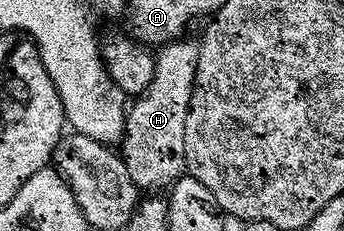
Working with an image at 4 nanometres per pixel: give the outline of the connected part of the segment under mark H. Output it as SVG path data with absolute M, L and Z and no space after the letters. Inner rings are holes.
M182 38L168 42L155 54L153 80L145 93L130 103L127 111L121 143L123 169L130 185L140 191L147 190L143 192L158 191L155 190L158 186L170 187L172 182L185 174L185 118L191 103L196 62L199 59L198 43L187 41Z

